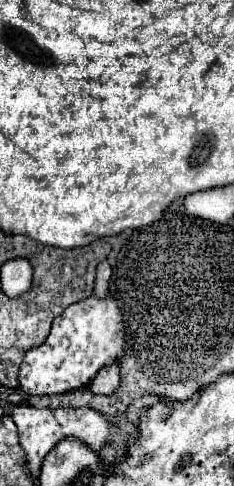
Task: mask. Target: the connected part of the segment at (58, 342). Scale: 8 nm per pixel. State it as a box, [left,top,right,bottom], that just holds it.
[19,294,127,394]

